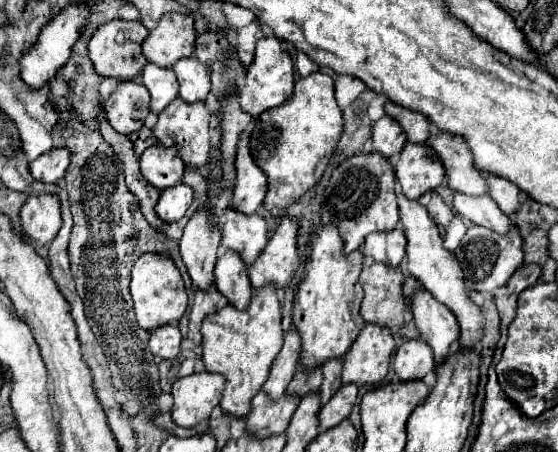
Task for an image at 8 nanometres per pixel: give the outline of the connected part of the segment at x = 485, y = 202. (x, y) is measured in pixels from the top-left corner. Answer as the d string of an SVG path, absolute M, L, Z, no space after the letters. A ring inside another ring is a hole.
M453 194L453 210L463 216L465 220L491 228L497 234L505 234L511 226L509 216L505 216L495 202L483 194L483 196L467 196L467 194Z

